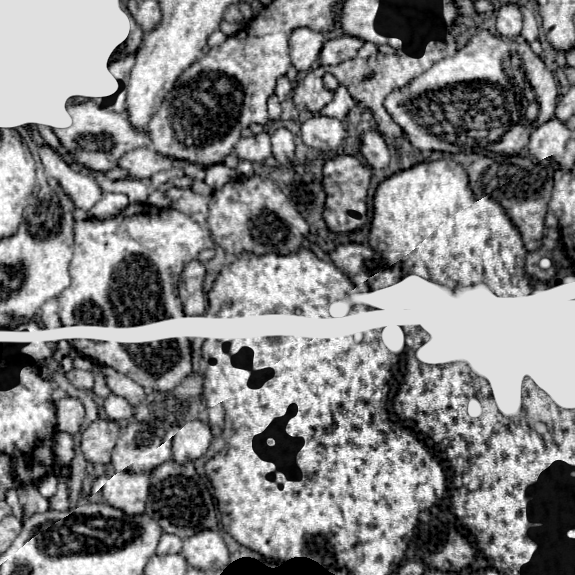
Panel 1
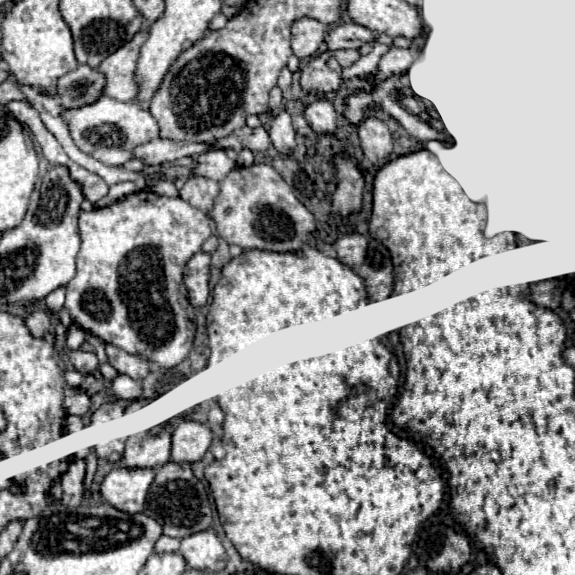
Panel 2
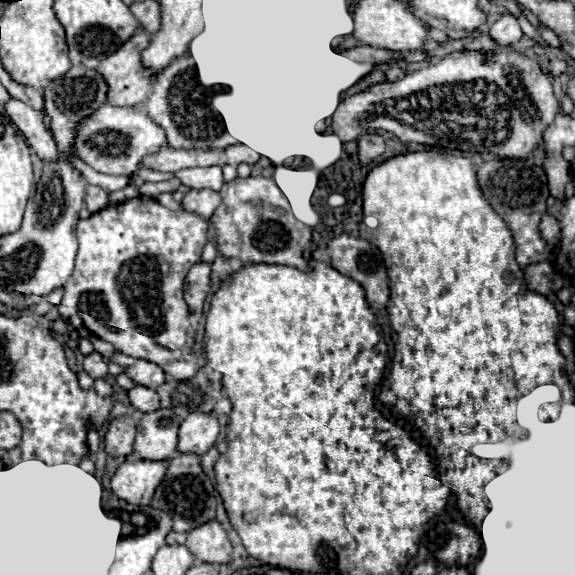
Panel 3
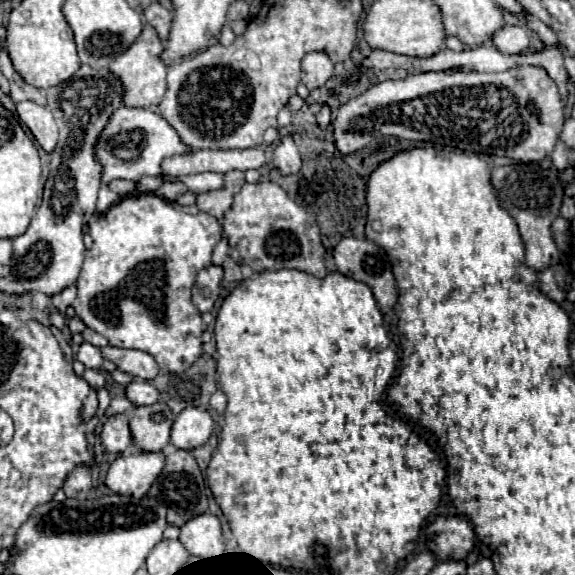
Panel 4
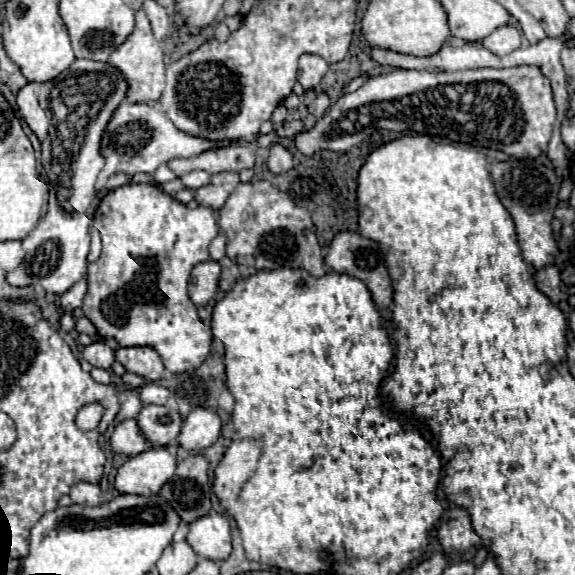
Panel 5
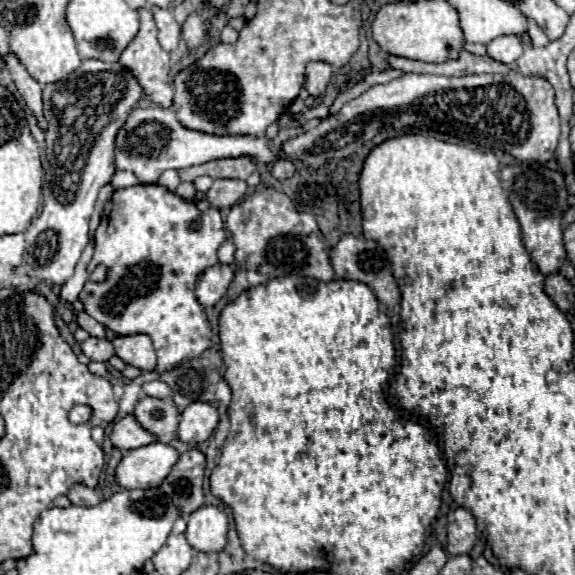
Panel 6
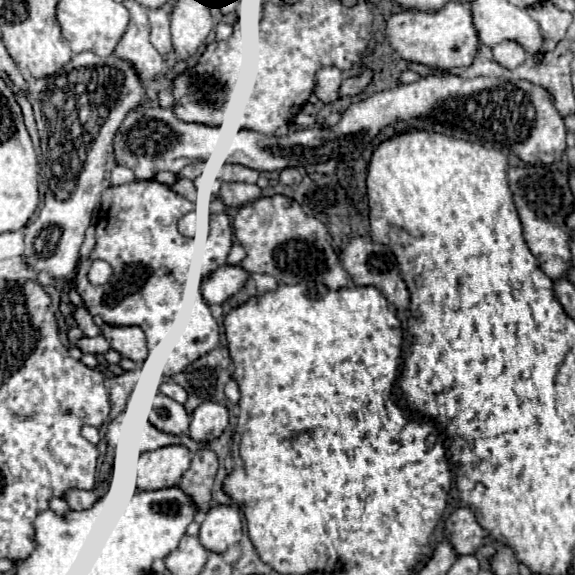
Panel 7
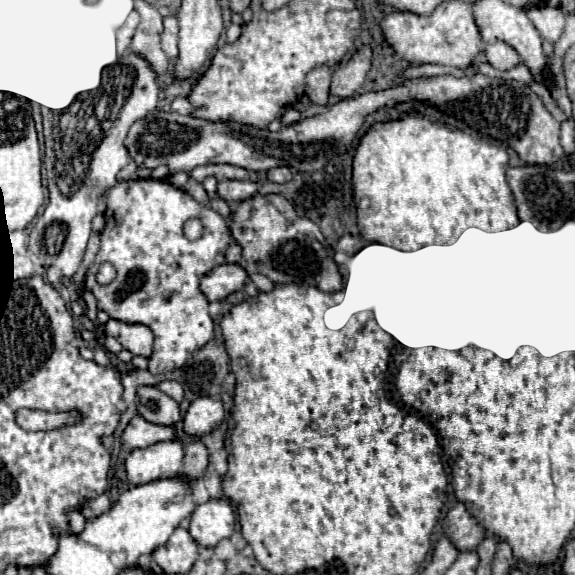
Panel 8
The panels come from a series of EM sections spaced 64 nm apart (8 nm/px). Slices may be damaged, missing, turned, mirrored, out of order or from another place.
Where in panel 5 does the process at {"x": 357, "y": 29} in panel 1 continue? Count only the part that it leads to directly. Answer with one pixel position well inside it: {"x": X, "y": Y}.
{"x": 411, "y": 21}

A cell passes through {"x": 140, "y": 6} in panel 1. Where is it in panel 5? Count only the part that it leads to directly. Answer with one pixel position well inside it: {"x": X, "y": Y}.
{"x": 162, "y": 26}

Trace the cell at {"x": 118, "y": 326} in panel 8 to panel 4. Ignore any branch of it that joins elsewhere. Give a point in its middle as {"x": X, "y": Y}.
{"x": 137, "y": 363}

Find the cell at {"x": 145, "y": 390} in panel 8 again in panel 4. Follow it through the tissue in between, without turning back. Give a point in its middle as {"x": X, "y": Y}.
{"x": 151, "y": 426}

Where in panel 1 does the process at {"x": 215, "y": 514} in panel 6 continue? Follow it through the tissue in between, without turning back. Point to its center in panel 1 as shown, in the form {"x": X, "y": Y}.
{"x": 207, "y": 551}

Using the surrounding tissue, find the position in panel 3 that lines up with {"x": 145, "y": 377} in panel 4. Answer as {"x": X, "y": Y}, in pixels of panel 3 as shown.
{"x": 153, "y": 381}

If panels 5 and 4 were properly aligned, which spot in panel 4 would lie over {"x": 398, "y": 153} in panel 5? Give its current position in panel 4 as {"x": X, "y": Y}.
{"x": 403, "y": 157}

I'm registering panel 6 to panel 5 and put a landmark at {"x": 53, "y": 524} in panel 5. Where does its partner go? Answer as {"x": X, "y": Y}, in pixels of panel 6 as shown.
{"x": 48, "y": 520}

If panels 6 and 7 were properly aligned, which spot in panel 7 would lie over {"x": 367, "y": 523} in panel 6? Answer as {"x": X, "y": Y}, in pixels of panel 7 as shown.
{"x": 370, "y": 524}

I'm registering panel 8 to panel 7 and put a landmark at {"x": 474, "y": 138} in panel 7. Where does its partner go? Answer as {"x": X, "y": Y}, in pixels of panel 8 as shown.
{"x": 469, "y": 136}

